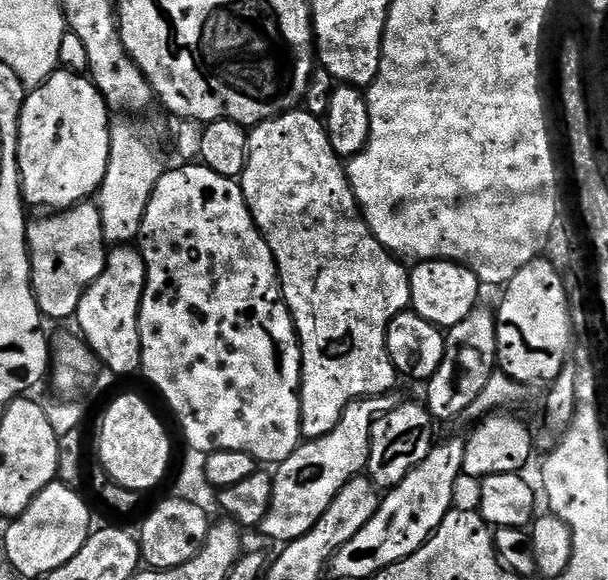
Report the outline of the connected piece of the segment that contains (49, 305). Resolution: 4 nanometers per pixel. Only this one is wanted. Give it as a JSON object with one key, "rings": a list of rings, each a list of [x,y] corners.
{"rings":[[[89,200],[68,210],[45,213],[28,223],[28,255],[32,265],[32,291],[41,315],[48,318],[75,319],[82,296],[102,276],[109,245],[104,241],[99,205]]]}

